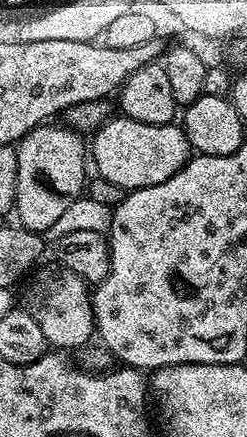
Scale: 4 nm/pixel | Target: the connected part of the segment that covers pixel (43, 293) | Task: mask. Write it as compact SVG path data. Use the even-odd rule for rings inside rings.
M61 269L56 272L51 277L36 279L24 304L43 329L47 345L68 352L70 348L86 343L95 333L93 299L89 285L82 278L70 270Z

